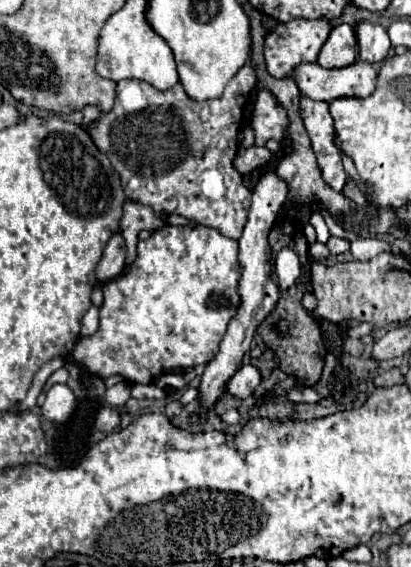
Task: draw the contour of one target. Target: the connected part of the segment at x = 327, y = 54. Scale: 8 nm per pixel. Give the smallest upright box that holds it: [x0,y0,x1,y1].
[316,24,358,68]

